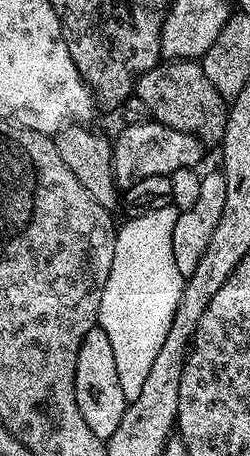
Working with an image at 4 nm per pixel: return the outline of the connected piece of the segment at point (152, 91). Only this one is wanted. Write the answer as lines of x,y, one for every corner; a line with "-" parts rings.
194,59
160,62
158,67
149,69
139,78
134,94
149,105
154,122
196,135
207,145
222,140
227,128
229,103
217,93
217,89
213,89
213,81
205,77
202,62

